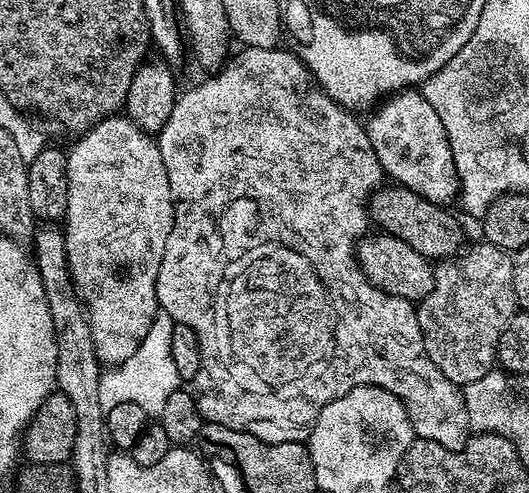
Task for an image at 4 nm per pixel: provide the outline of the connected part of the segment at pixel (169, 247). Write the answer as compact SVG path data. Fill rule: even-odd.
M244 46L240 48L237 54L235 51L218 72L206 77L208 79L206 79L205 82L200 82L197 86L190 87L185 94L183 91L183 93L177 97L176 103L174 104L174 112L170 112L170 120L166 120L166 124L158 135L158 145L162 152L162 164L166 164L166 180L170 184L170 196L174 204L174 224L170 228L170 240L166 240L166 252L162 252L162 264L158 264L156 295L158 296L160 310L172 317L173 323L181 322L182 324L186 324L186 328L194 328L194 336L198 336L200 367L195 376L190 380L190 386L195 393L198 408L202 412L205 422L222 424L226 428L234 428L238 432L246 432L250 436L258 436L258 440L262 440L263 442L304 442L306 438L306 428L311 427L318 416L318 412L322 412L322 408L326 408L326 404L330 404L330 400L338 400L338 396L346 396L346 392L350 392L359 386L377 386L378 388L386 388L386 392L390 392L394 396L398 396L398 400L402 400L402 404L406 408L406 416L410 416L412 433L416 438L434 440L434 444L442 444L442 448L461 450L465 444L468 443L470 437L463 389L455 386L450 380L446 380L446 376L442 376L442 372L438 372L434 360L430 360L430 356L426 352L424 341L422 340L422 328L418 328L418 316L416 315L416 306L414 303L410 299L402 299L401 296L388 295L378 287L375 287L363 274L360 262L356 257L357 243L360 242L370 230L368 229L368 226L370 227L368 199L380 189L386 178L382 164L370 144L370 136L368 135L365 123L363 121L359 122L359 120L356 119L359 117L357 117L353 111L348 110L345 106L339 106L321 86L316 85L312 73L306 68L306 64L297 54L291 49L284 49L285 48L254 48L253 46Z

